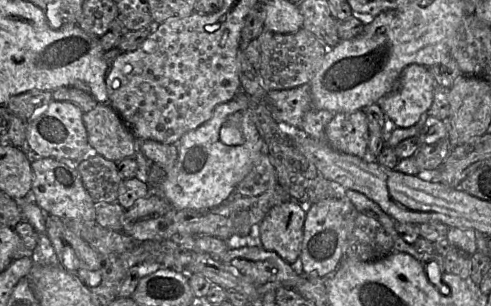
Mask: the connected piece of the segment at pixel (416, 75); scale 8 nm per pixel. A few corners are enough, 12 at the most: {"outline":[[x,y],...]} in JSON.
{"outline":[[430,67],[403,69],[379,100],[398,128],[428,114],[435,89]]}

